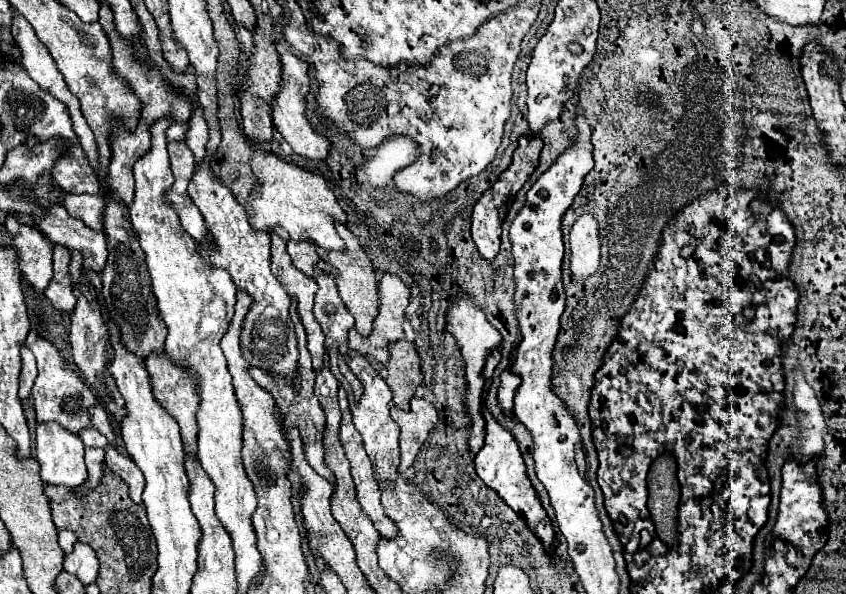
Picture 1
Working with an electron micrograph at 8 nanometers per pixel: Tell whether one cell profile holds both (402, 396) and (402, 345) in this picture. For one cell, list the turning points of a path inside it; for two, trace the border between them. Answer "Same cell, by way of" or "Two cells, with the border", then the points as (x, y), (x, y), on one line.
Same cell, by way of (398, 362)

